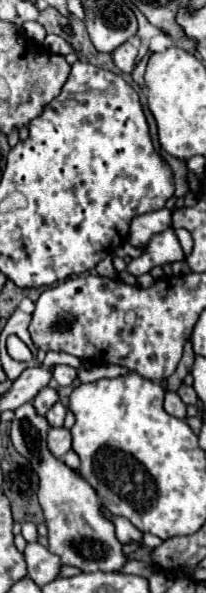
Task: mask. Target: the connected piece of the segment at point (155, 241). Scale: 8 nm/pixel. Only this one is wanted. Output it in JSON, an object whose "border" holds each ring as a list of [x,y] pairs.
{"border":[[[167,228],[161,234],[155,234],[141,258],[141,268],[129,268],[127,264],[127,272],[133,276],[141,276],[147,274],[153,266],[163,266],[167,262],[175,262],[183,258],[183,248],[173,232],[173,228]]]}

